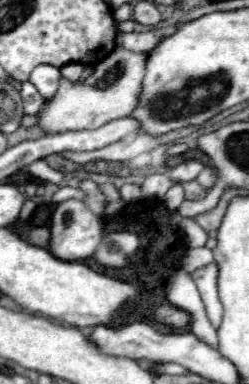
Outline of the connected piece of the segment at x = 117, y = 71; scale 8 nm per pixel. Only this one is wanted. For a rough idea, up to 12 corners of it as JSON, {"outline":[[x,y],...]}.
{"outline":[[115,48],[83,82],[61,76],[47,134],[129,116],[147,54]]}

